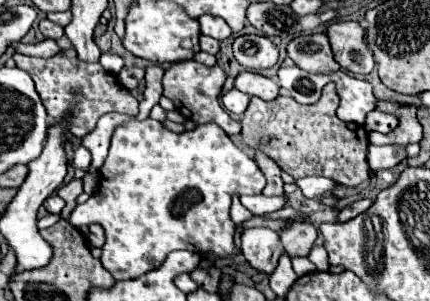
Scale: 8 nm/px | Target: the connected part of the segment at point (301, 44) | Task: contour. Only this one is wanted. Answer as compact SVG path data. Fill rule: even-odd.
M324 33L300 35L288 43L288 57L308 73L332 73L340 65L334 61Z

